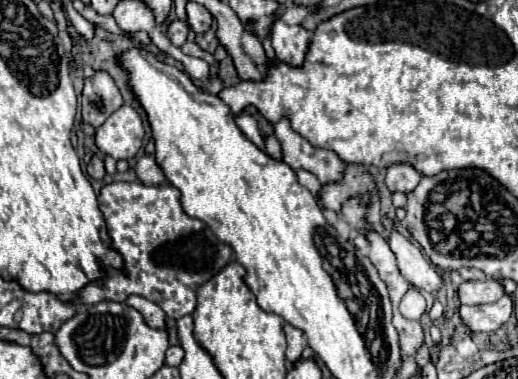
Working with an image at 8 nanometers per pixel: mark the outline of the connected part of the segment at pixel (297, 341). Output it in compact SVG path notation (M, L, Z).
M284 322L282 330L284 330L284 334L286 334L286 342L288 342L286 358L288 358L290 362L294 362L294 360L298 360L298 358L302 356L302 350L306 348L306 336L304 336L302 330L294 328L294 326L288 324L288 322Z

